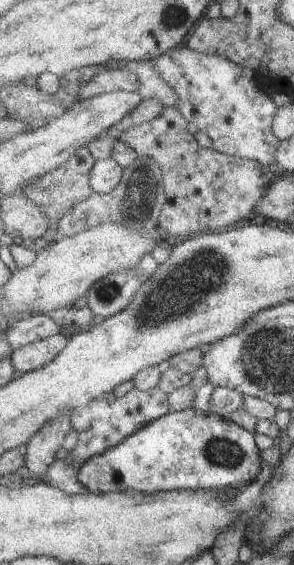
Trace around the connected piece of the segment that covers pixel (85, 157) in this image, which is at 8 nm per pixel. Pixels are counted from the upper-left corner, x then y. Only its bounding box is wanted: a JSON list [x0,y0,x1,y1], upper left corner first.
[22,148,96,221]

